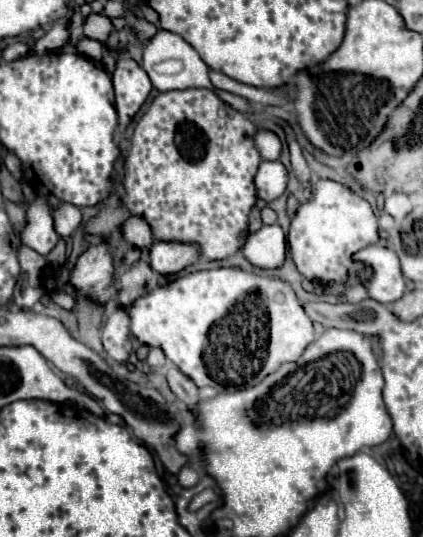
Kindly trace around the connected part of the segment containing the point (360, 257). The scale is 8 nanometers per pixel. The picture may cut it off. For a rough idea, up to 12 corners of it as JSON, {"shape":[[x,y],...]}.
{"shape":[[371,244],[353,262],[373,270],[369,298],[391,304],[403,296],[405,280],[393,248]]}

